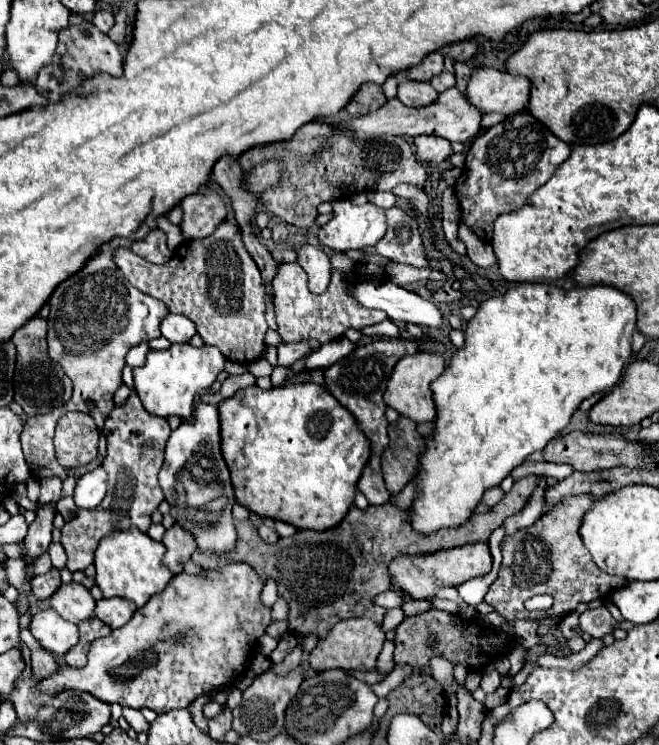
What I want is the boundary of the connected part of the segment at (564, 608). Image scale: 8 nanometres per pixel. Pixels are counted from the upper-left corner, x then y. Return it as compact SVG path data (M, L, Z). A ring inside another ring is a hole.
M566 496L530 528L506 536L500 542L502 566L498 578L490 584L484 600L508 620L536 620L542 616L568 614L570 610L576 610L580 602L606 598L610 592L624 586L624 576L606 574L594 564L592 556L582 544L582 538L578 536L578 522L582 522L582 514L590 506L592 496ZM536 594L550 594L554 598L554 604L548 612L528 612L524 608L524 602Z

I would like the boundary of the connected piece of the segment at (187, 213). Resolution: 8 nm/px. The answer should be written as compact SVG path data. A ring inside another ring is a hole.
M208 190L208 192L198 192L192 196L186 196L180 202L184 216L182 216L182 236L184 240L196 240L196 238L206 238L218 228L220 222L226 218L226 206L220 194Z

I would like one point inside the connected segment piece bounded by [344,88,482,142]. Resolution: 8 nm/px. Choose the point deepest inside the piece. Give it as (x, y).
(450, 117)

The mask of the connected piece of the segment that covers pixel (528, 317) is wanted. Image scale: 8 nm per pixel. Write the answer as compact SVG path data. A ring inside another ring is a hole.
M522 282L514 288L510 288L502 298L496 296L496 298L482 302L476 316L466 324L464 348L460 348L454 354L454 358L450 360L450 364L442 372L442 376L438 380L434 380L434 384L430 384L434 406L436 406L436 418L434 418L432 436L424 438L426 450L420 454L420 460L418 460L420 466L414 476L416 496L410 504L410 524L414 526L414 530L422 532L422 534L432 534L442 528L456 528L462 522L470 520L470 516L472 516L474 508L480 504L484 492L492 486L498 486L512 472L512 468L520 466L526 460L526 456L530 456L536 450L544 450L546 444L570 422L570 416L580 406L582 400L590 398L596 392L608 392L618 384L622 370L628 364L628 358L632 356L630 346L632 346L634 332L636 332L636 304L624 292L620 292L612 286L588 286L588 288L572 288L572 290L564 292L562 288L544 284L544 282L534 282L534 284Z

